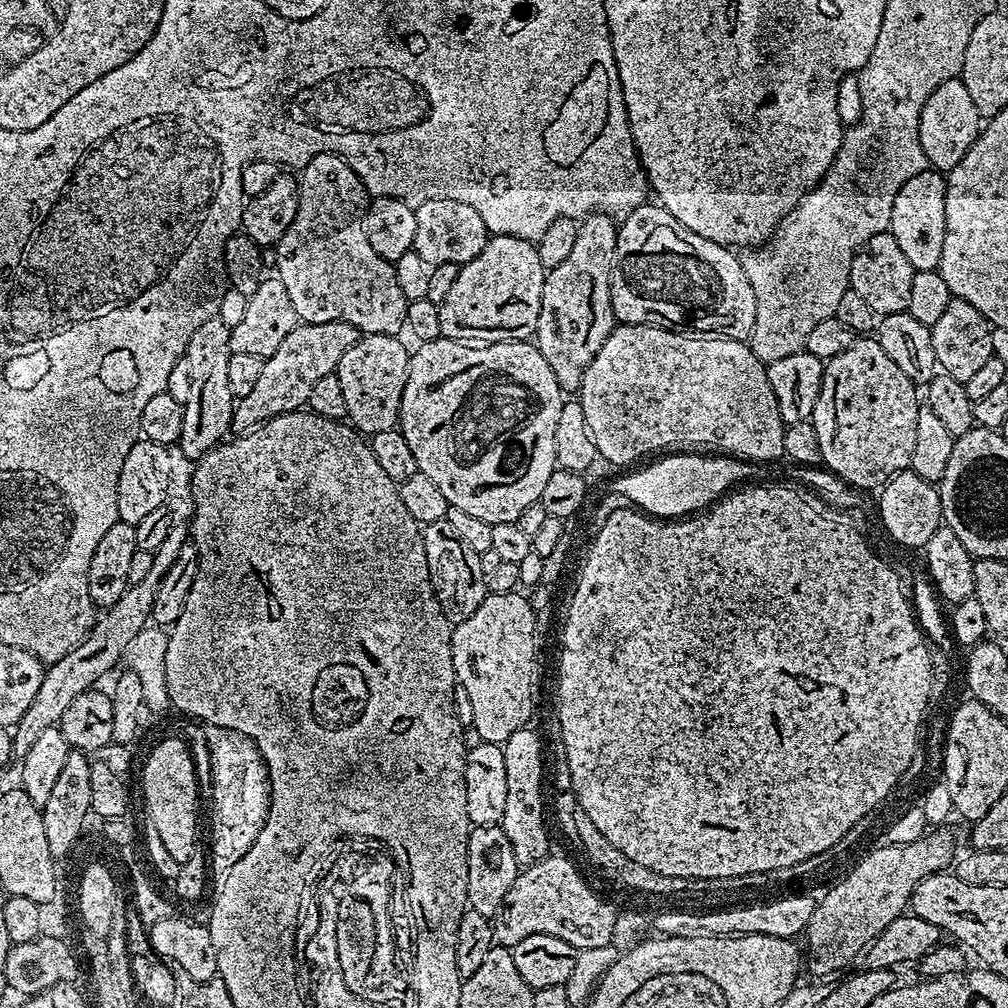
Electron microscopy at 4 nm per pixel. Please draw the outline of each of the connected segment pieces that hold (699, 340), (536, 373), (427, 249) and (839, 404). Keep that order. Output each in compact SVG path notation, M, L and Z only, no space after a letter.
M617 323L612 329L610 338L602 342L602 350L594 354L594 362L586 366L586 374L580 383L578 399L582 406L582 414L586 414L586 426L590 426L590 434L596 443L599 459L609 460L612 464L632 464L639 456L647 452L656 452L659 448L672 450L675 444L705 444L705 449L715 450L730 457L743 458L748 462L756 460L776 460L784 456L783 436L785 422L778 414L778 402L774 398L774 390L770 390L768 369L766 364L752 353L749 345L742 340L713 338L708 334L689 334L684 330L673 330L668 326L654 324L622 324Z
M426 340L419 345L420 348L411 353L408 362L408 377L406 386L402 390L402 402L400 403L400 419L398 431L404 435L406 442L410 442L410 451L414 453L414 462L417 469L442 494L446 494L446 502L449 506L458 510L466 510L466 514L474 514L474 518L482 518L482 522L494 525L498 522L517 522L520 516L531 504L540 503L542 489L546 486L550 474L556 472L556 455L554 454L554 433L558 427L558 417L562 415L562 406L566 399L565 393L558 386L558 378L554 378L554 370L550 370L550 362L542 358L542 354L536 349L535 343L528 340L507 340L497 344L473 346L462 340Z
M434 198L415 205L414 242L412 251L422 258L422 262L431 264L465 265L478 258L488 245L490 233L486 222L482 222L482 214L474 210L474 206L466 206L466 202L458 202L450 198Z
M874 338L853 339L849 348L825 363L818 402L814 402L811 424L821 448L823 467L856 490L879 489L896 473L905 471L912 462L914 430L918 430L921 405L916 401L916 392L917 385L894 366L879 342Z

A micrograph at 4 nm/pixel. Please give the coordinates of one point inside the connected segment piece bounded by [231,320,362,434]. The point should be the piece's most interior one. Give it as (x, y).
(310, 352)

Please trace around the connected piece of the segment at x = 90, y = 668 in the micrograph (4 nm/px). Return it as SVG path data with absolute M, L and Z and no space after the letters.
M174 526L170 533L166 534L165 541L153 553L150 571L145 578L142 578L142 582L129 585L122 598L97 617L96 623L84 636L81 644L76 646L74 650L68 651L62 659L45 669L40 688L38 688L38 692L30 703L28 710L24 712L19 722L12 728L12 751L15 757L23 758L43 730L53 728L59 723L66 707L70 706L74 698L80 693L89 691L95 685L93 683L110 671L121 656L127 653L130 645L136 640L137 634L147 627L151 619L157 586L160 584L162 577L179 560L183 553L181 550L184 544L187 545L187 542L187 529Z

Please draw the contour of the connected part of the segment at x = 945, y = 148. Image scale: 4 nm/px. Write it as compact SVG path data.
M959 78L942 82L942 86L938 86L930 98L926 98L922 106L922 118L918 122L918 138L929 165L938 172L951 172L954 166L958 166L958 162L962 162L966 150L970 150L980 135L981 127L982 117L974 102L970 102L970 94L963 82Z

